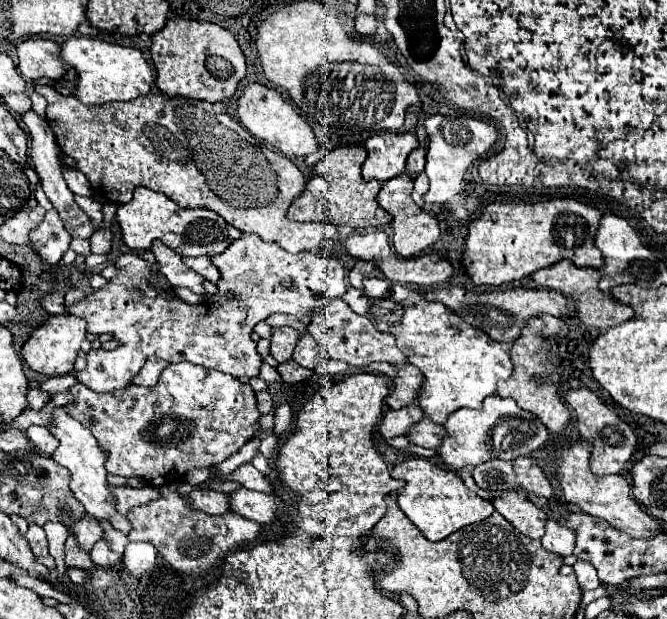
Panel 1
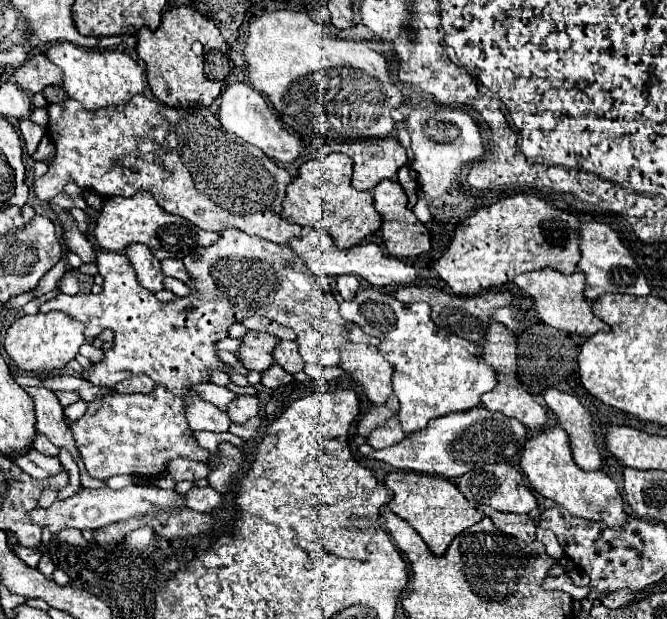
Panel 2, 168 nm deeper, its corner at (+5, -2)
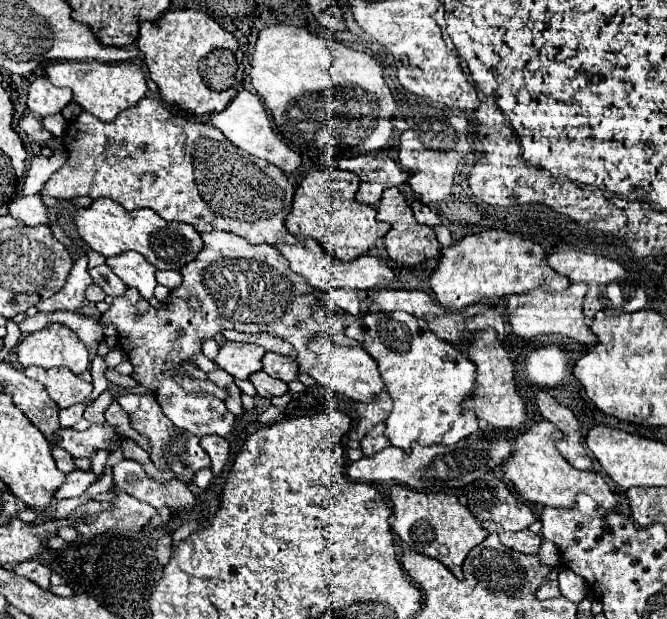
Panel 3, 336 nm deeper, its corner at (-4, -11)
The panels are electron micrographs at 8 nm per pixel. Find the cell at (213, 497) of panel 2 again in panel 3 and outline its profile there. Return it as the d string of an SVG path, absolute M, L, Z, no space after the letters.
M127 458L113 466L113 476L117 488L141 502L151 504L153 508L167 506L169 510L191 510L199 504L195 494L183 486L181 480L173 478L169 482L153 482L141 464Z

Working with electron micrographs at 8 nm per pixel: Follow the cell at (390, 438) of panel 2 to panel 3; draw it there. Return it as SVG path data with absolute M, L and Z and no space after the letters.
M379 424L379 426L375 426L363 440L361 440L361 450L363 450L363 454L365 456L371 456L371 454L375 454L375 452L379 452L379 450L385 450L387 446L389 446L389 442L385 440L385 436L383 436L383 426Z

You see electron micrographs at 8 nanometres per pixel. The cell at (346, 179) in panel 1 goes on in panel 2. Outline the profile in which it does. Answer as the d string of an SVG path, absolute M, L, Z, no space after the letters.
M330 153L322 159L312 159L300 165L298 177L286 187L286 197L282 203L282 219L296 225L310 225L314 229L332 235L334 243L342 249L358 245L364 237L380 229L382 217L372 205L372 195L368 191L356 191L350 185L352 159L340 153Z

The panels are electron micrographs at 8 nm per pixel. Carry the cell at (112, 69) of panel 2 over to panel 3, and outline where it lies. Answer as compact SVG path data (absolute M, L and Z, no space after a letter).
M55 62L47 66L45 74L57 86L69 86L73 90L75 102L91 112L93 116L101 118L103 122L111 122L121 110L133 108L147 92L145 74L139 66L131 62L121 64L103 64L103 62Z

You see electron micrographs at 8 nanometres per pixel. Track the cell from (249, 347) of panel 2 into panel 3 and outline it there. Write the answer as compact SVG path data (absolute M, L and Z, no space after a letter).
M227 342L221 346L215 364L219 364L219 368L227 370L237 380L249 380L253 372L263 370L261 360L265 354L265 348L257 348L257 344Z

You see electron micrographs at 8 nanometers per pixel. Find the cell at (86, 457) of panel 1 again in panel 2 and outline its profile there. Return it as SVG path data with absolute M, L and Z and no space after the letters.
M26 387L26 393L34 401L40 433L46 435L56 447L66 447L72 453L72 457L78 457L78 451L74 449L76 445L74 445L72 433L64 423L64 411L58 403L56 393L46 387Z

